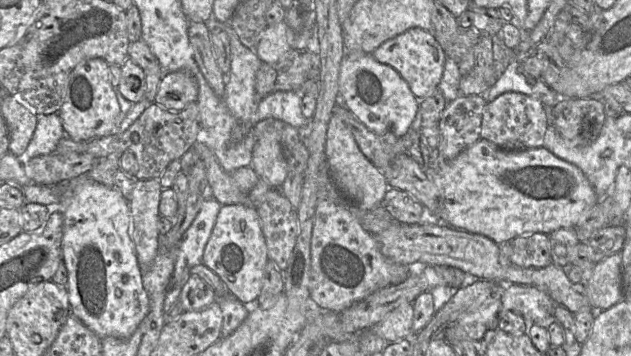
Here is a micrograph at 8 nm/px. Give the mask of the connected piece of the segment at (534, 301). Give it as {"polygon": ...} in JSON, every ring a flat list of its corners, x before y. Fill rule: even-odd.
{"polygon":[[506,284,501,303,501,313,513,311,521,314,524,319,547,328,554,321,557,305,543,290,520,284]]}

